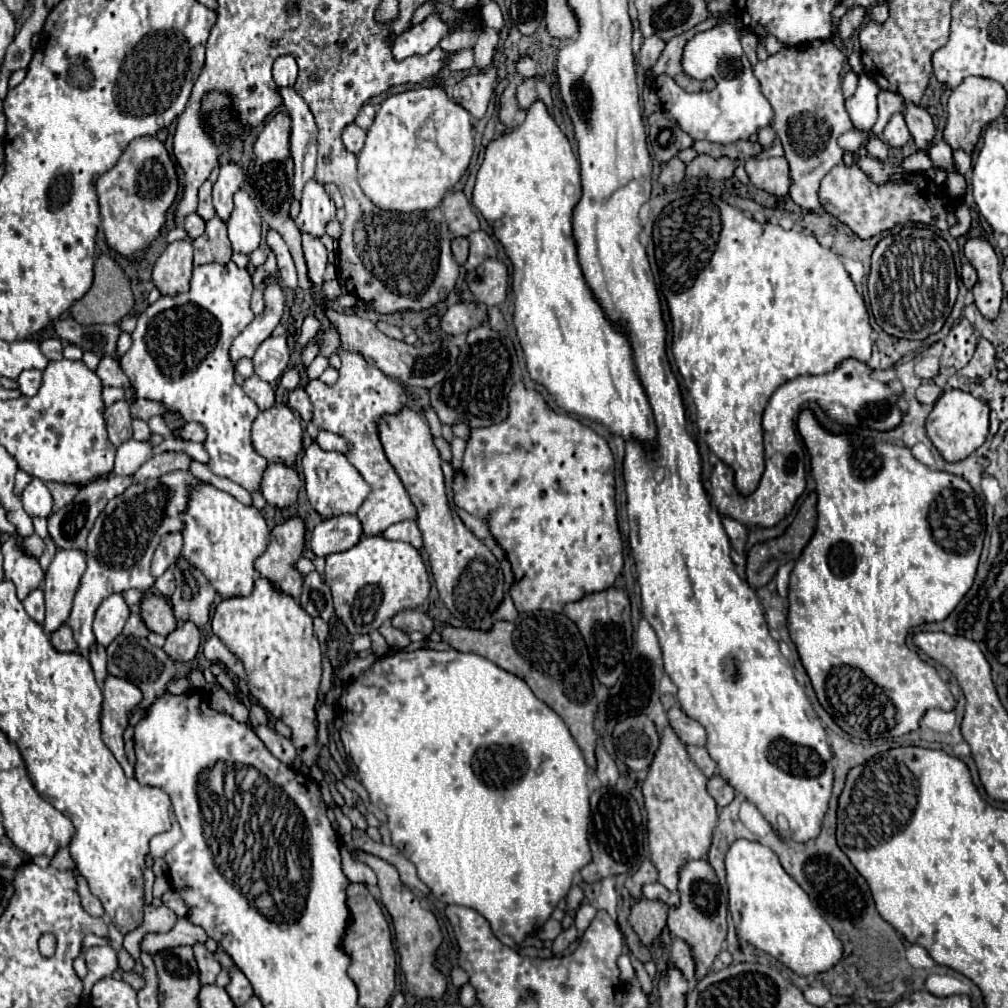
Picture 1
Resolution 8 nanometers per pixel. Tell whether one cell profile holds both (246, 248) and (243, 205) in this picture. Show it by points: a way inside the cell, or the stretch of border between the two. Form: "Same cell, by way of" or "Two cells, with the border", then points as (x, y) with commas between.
Same cell, by way of (248, 236)

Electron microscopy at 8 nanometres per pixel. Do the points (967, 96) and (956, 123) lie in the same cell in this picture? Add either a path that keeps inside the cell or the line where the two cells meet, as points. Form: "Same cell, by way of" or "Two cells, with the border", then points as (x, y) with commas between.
Same cell, by way of (960, 118)

